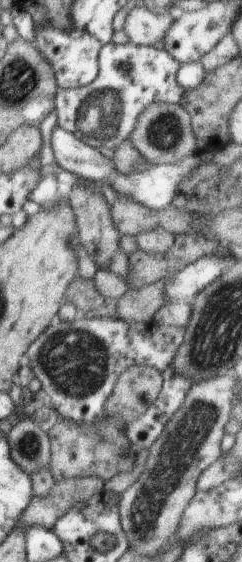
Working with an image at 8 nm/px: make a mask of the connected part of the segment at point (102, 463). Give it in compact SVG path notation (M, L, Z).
M135 365L118 376L107 404L105 416L94 423L74 423L60 418L48 431L51 458L49 470L56 482L75 476L97 476L103 481L118 472L131 472L135 466L135 451L125 436L125 424L145 414L157 400L162 389L162 374L149 365Z

